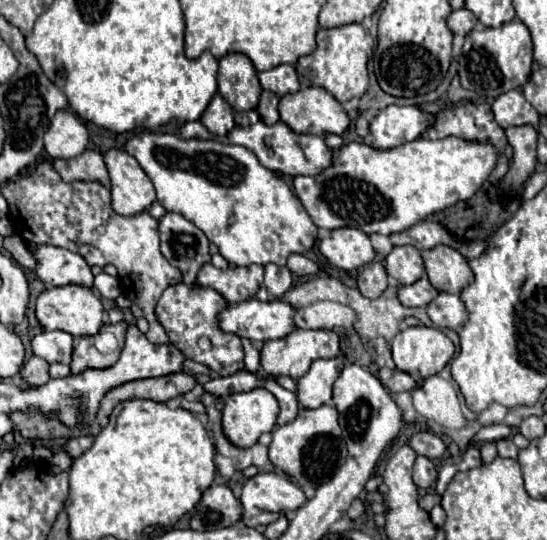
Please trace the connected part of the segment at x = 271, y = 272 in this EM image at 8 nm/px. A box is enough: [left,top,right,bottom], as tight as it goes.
[263,264,293,298]

